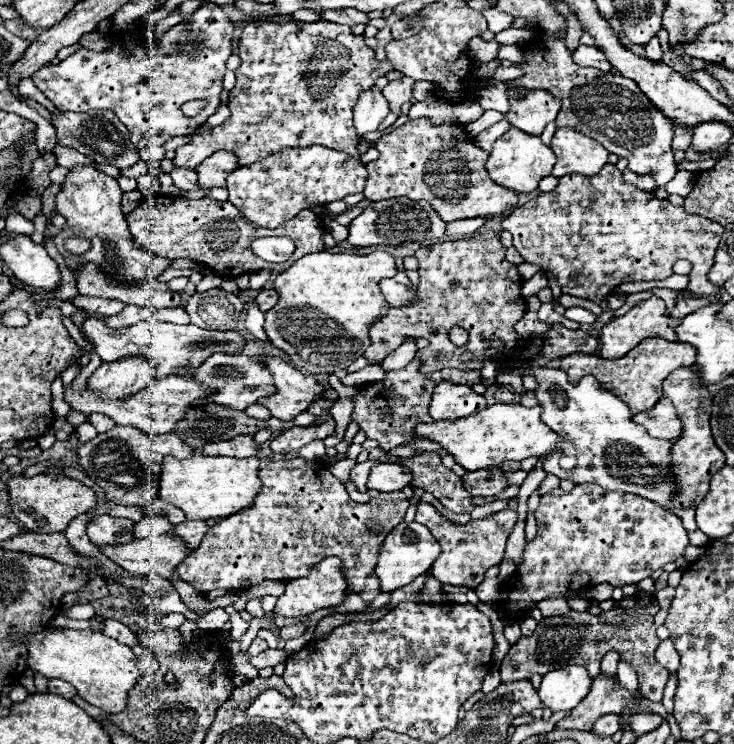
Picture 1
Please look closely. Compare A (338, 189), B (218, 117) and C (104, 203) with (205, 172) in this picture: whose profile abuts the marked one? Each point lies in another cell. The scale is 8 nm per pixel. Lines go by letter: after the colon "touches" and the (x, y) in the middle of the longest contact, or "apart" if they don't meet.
A: touches (228, 175)
B: apart
C: apart

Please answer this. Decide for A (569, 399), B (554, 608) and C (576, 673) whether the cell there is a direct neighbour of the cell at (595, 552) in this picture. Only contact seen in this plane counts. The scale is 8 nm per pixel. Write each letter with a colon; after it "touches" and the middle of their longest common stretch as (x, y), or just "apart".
A: touches (639, 496)
B: touches (550, 598)
C: apart

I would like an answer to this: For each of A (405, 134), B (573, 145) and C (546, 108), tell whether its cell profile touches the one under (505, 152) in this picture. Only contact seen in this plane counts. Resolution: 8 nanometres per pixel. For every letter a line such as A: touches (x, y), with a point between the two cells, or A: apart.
A: touches (495, 181)
B: touches (555, 158)
C: touches (530, 134)

